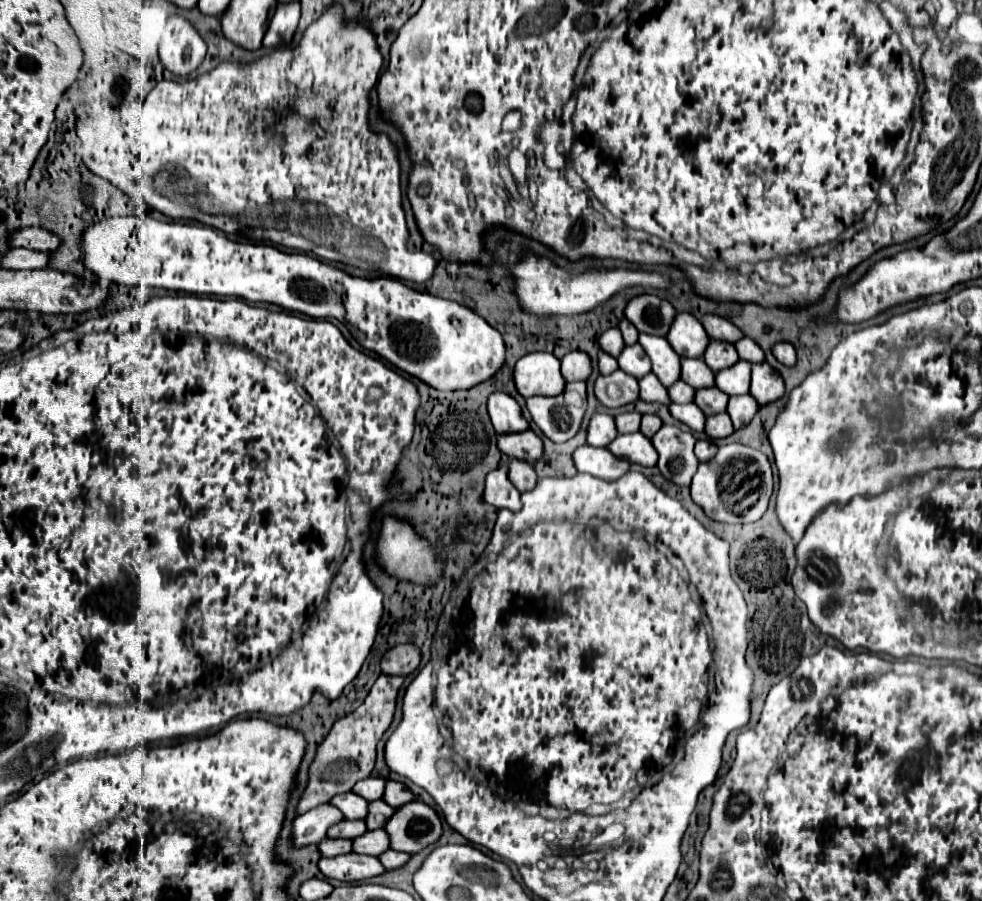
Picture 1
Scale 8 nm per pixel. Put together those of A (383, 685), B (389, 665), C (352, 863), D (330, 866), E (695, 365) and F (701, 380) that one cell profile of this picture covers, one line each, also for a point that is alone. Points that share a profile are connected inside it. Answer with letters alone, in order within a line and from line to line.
A
B
C D
E F

